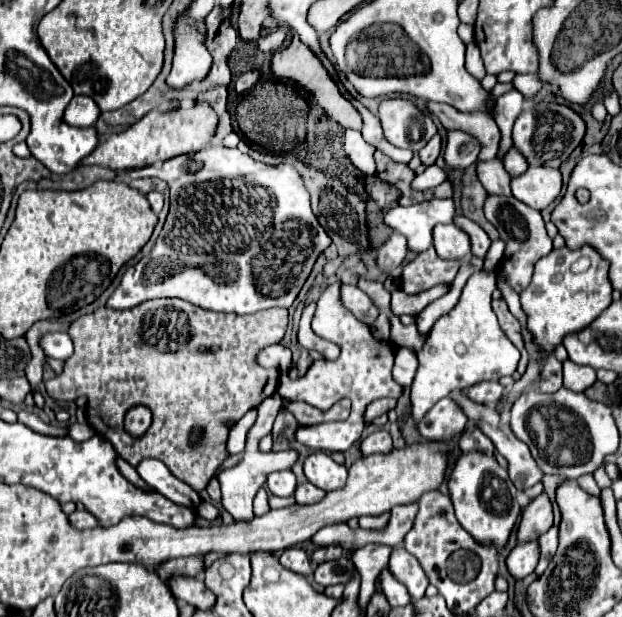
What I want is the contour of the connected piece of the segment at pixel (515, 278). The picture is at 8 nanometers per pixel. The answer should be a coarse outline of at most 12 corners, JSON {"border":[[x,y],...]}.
{"border":[[488,196],[484,214],[506,242],[500,270],[522,292],[552,250],[538,210]]}

